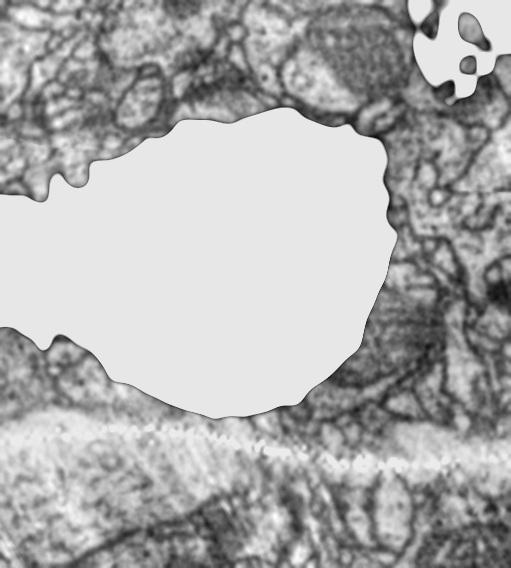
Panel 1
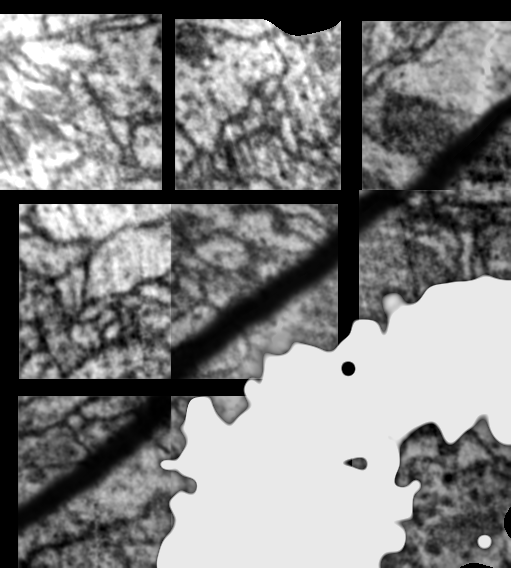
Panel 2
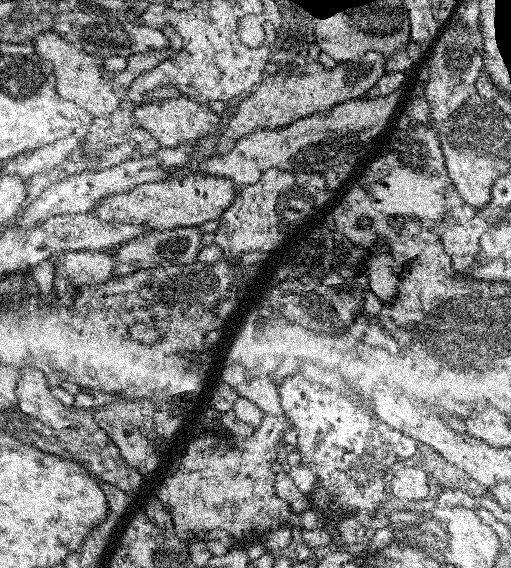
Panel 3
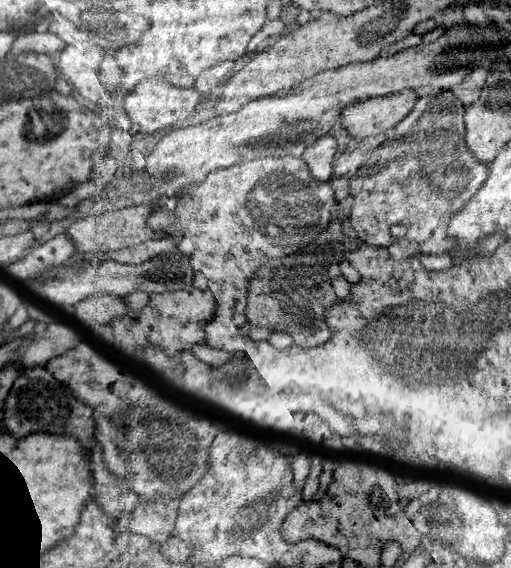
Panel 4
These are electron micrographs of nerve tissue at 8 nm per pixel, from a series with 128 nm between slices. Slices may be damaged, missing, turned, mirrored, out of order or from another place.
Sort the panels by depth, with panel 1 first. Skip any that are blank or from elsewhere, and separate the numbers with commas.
1, 2, 4, 3

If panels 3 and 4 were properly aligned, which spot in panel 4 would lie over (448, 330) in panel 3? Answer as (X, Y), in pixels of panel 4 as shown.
(423, 337)

